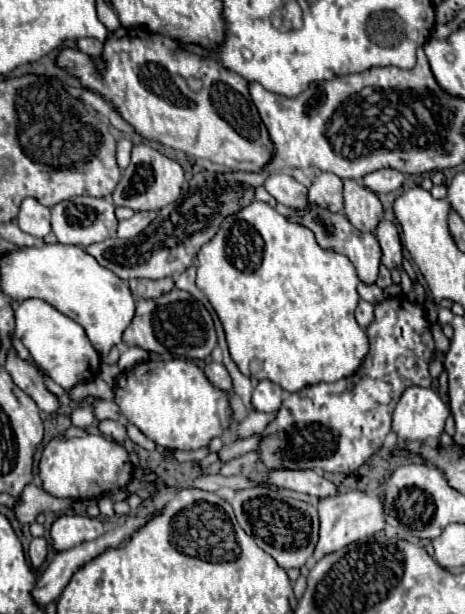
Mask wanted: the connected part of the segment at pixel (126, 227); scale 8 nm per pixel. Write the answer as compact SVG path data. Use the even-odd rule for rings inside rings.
M135 213L131 219L119 221L117 237L119 239L133 239L133 237L137 237L155 217L157 217L157 213Z

